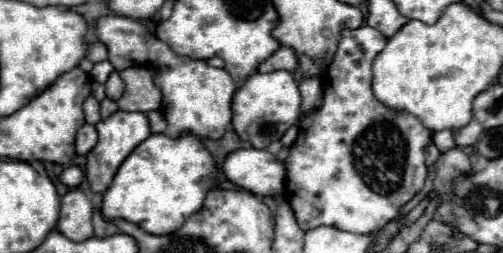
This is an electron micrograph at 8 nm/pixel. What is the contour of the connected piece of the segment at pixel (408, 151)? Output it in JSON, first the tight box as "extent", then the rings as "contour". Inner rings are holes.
{"extent":[286,25,432,235],"contour":[[[370,25],[342,29],[338,49],[324,77],[322,105],[306,113],[298,121],[298,137],[286,157],[288,203],[298,225],[308,231],[320,225],[330,225],[342,231],[366,235],[382,229],[398,211],[424,187],[428,169],[424,165],[424,147],[432,143],[432,131],[426,129],[414,115],[392,111],[372,93],[372,61],[384,49],[388,39]]]}

